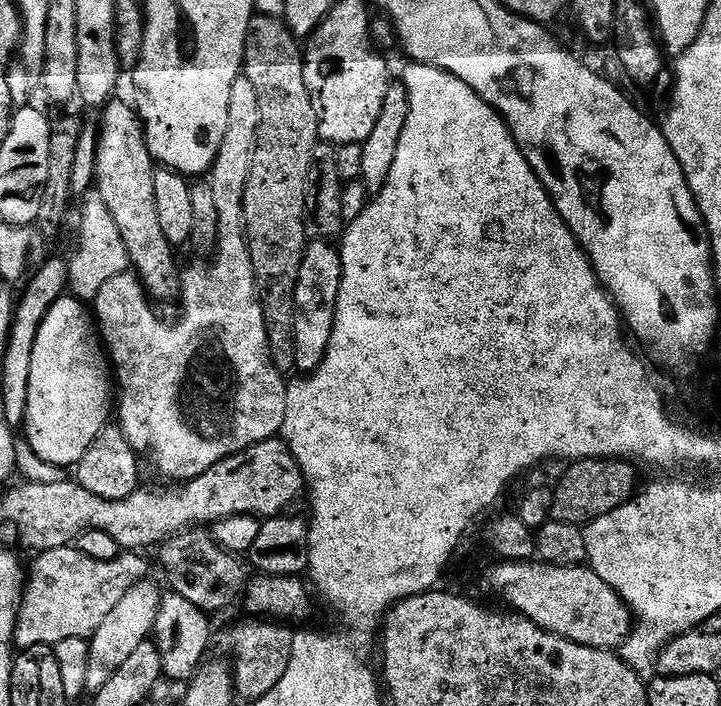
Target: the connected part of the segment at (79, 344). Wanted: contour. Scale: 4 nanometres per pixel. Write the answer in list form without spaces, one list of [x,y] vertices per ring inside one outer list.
[[[65,294],[56,300],[54,306],[50,308],[46,314],[46,318],[38,332],[38,338],[34,344],[34,354],[31,358],[30,386],[28,387],[28,405],[26,406],[26,414],[24,419],[26,423],[23,425],[22,431],[28,435],[27,447],[40,460],[45,460],[51,464],[61,466],[75,466],[86,454],[86,450],[98,438],[98,434],[103,428],[109,427],[110,420],[108,415],[114,412],[114,372],[110,367],[110,357],[102,343],[101,337],[98,335],[97,329],[94,327],[93,321],[84,313],[86,308],[85,301],[77,300],[71,294]]]

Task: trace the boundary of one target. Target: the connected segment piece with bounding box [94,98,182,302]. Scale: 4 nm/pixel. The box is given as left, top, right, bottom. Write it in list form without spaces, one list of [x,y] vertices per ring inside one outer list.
[[[119,98],[113,99],[103,112],[104,117],[98,127],[94,181],[95,187],[100,187],[99,199],[108,207],[110,214],[114,214],[114,222],[118,222],[122,242],[126,242],[129,265],[139,276],[145,293],[156,302],[175,301],[182,287],[182,272],[176,269],[176,260],[172,257],[174,246],[166,242],[166,234],[162,234],[162,226],[158,222],[158,205],[154,202],[157,165],[148,149],[143,123],[135,107],[131,103],[123,104]]]

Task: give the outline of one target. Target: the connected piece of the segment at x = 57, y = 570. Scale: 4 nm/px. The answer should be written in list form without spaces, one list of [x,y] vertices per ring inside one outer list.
[[[76,546],[39,553],[26,576],[24,597],[16,619],[15,647],[23,650],[43,644],[54,646],[66,638],[88,640],[98,626],[106,622],[110,610],[114,610],[134,586],[149,579],[148,564],[142,557],[124,552],[115,560],[99,560],[82,554]]]

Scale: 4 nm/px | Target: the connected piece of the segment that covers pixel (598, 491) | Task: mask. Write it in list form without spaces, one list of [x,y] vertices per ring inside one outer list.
[[[578,460],[567,465],[564,477],[554,484],[552,519],[587,526],[618,510],[638,491],[635,463],[627,460]]]

